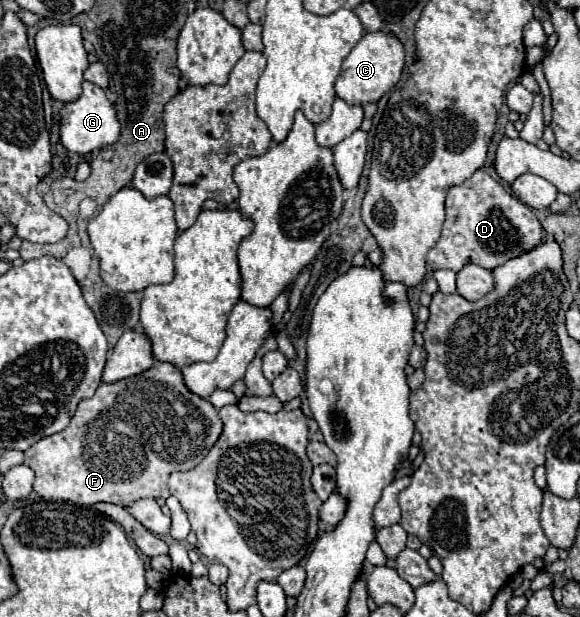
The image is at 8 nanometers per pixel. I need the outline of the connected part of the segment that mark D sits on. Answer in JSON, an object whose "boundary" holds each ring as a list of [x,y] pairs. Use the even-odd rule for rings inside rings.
{"boundary":[[[483,169],[475,171],[465,183],[449,189],[445,213],[447,219],[443,223],[441,237],[427,255],[433,269],[451,269],[457,273],[467,263],[495,269],[543,241],[543,227],[531,207],[507,193],[503,185]]]}

